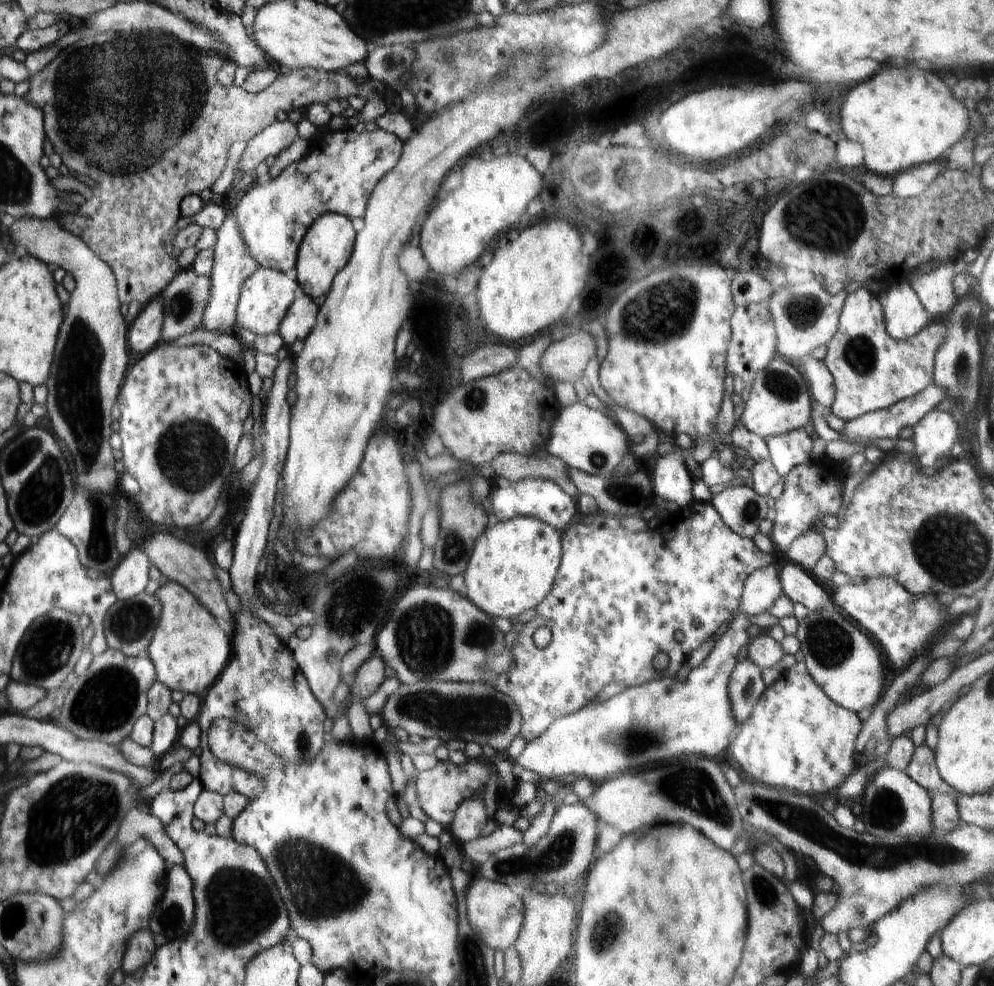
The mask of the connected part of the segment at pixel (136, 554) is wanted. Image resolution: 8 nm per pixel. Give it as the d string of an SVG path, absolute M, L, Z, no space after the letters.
M134 546L113 571L112 580L117 599L130 599L142 592L149 581L151 563L141 548Z

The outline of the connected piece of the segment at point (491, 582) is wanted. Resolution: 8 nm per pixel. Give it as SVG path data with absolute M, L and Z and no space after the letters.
M516 516L504 522L499 521L492 528L486 528L486 531L476 538L472 556L463 574L468 600L476 604L480 610L492 614L492 618L506 618L510 621L530 608L537 608L552 590L560 567L562 557L560 538L561 533L556 528L530 516Z

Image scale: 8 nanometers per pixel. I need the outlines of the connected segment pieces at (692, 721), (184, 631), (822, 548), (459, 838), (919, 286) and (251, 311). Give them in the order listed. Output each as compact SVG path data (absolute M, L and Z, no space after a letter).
M738 613L728 626L728 630L720 637L716 637L715 646L698 666L691 668L684 680L676 677L660 677L657 680L644 683L641 686L626 688L608 700L596 702L593 699L584 708L574 714L568 714L554 720L536 741L528 742L515 763L536 772L544 780L566 782L573 776L588 778L591 781L610 780L621 772L639 771L638 768L648 769L666 761L679 761L697 756L704 759L717 758L730 745L730 735L737 723L732 708L728 686L732 670L736 668L738 652L742 646L750 642L748 628L750 615Z
M164 581L155 596L162 604L162 616L148 646L148 657L154 664L156 680L171 692L177 690L203 698L228 662L228 636L216 624L209 610L184 586L174 581Z
M812 528L798 536L785 552L789 561L811 572L816 562L827 554L826 541L817 529Z
M468 798L458 806L448 831L459 844L471 842L480 837L487 821L488 814L486 814L483 798Z
M963 258L944 262L929 274L912 276L907 283L916 292L922 306L930 317L948 314L956 303L954 276L968 271Z
M259 267L258 271L245 281L245 285L241 289L240 303L237 305L237 326L249 330L255 335L278 333L278 328L280 328L280 324L288 312L288 306L294 302L294 292L298 286L295 280L288 278L286 274L277 269Z

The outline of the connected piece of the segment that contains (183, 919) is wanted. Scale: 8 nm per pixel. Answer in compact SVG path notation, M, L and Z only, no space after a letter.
M166 865L166 876L168 882L164 884L164 891L150 918L148 929L154 936L162 934L166 943L172 944L184 940L186 934L193 931L192 922L197 910L196 891L188 870L183 866Z

